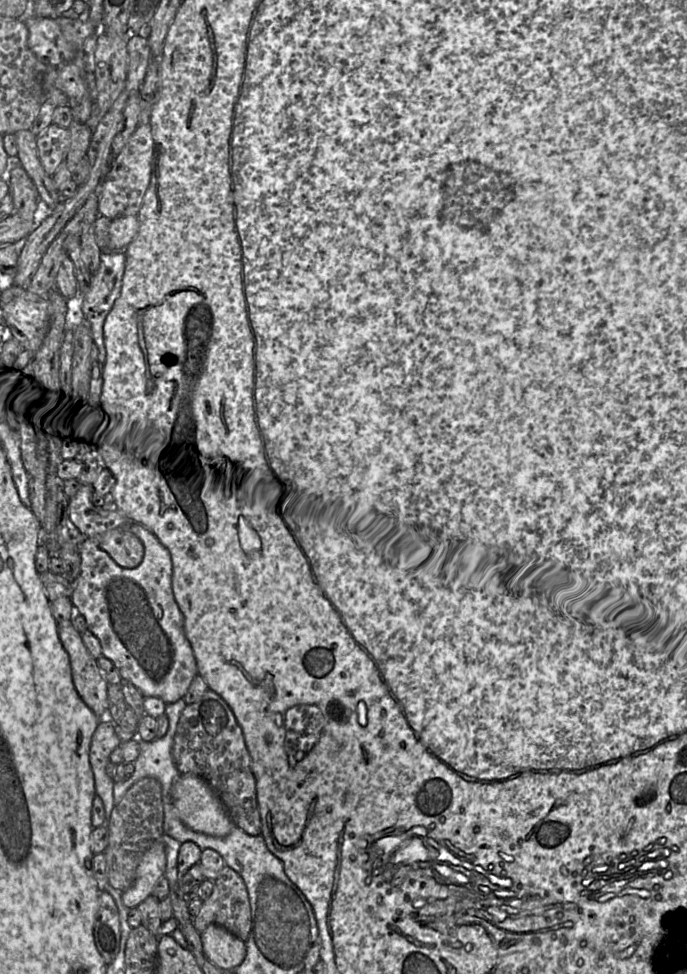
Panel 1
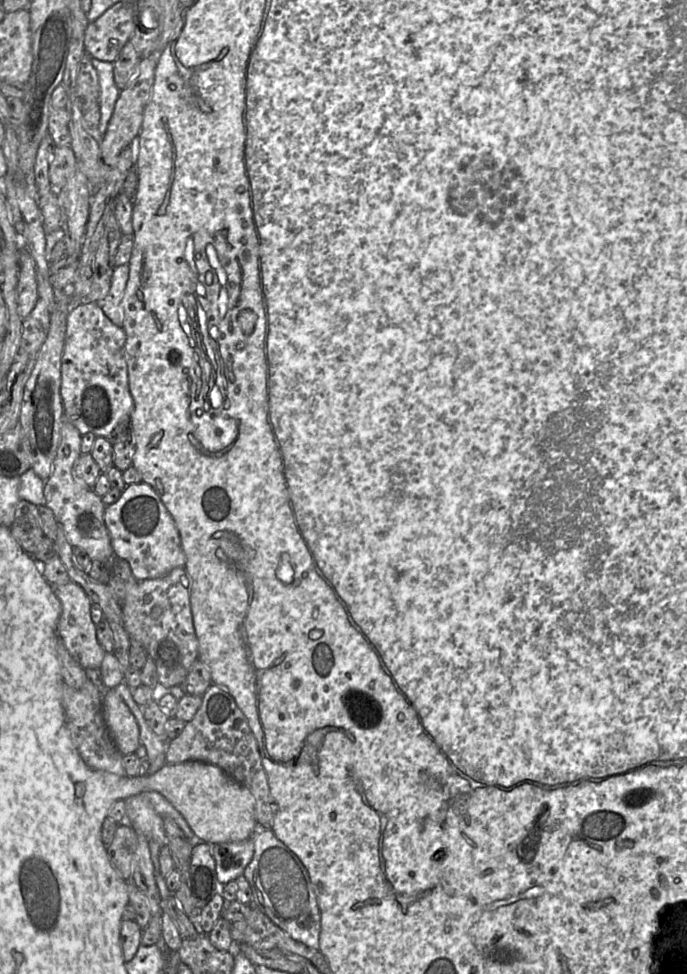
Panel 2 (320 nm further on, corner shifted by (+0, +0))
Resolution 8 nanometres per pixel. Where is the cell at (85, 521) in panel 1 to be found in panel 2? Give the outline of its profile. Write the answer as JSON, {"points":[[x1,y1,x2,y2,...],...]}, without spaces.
{"points":[[148,483,126,485,118,501,105,507,104,522,111,538,114,557,126,560,138,581,161,578,177,567,186,567,186,554,177,525,159,494]]}

